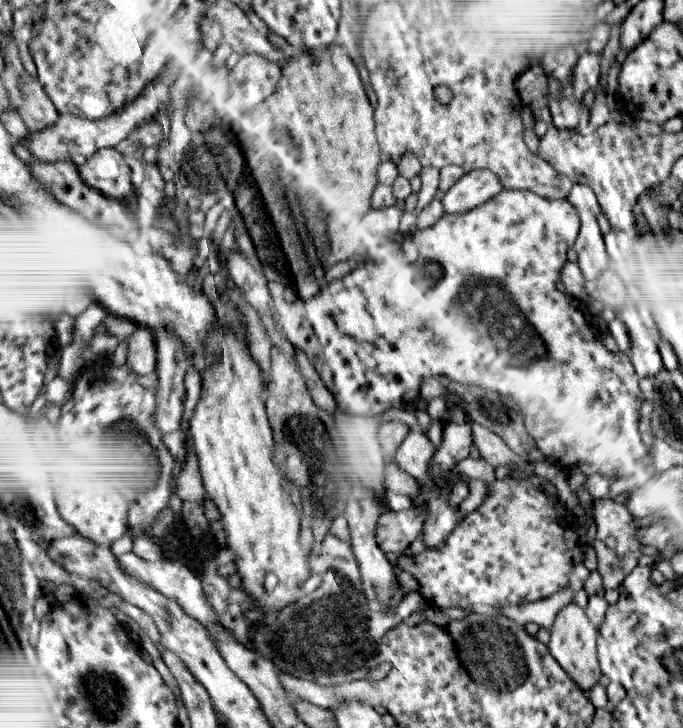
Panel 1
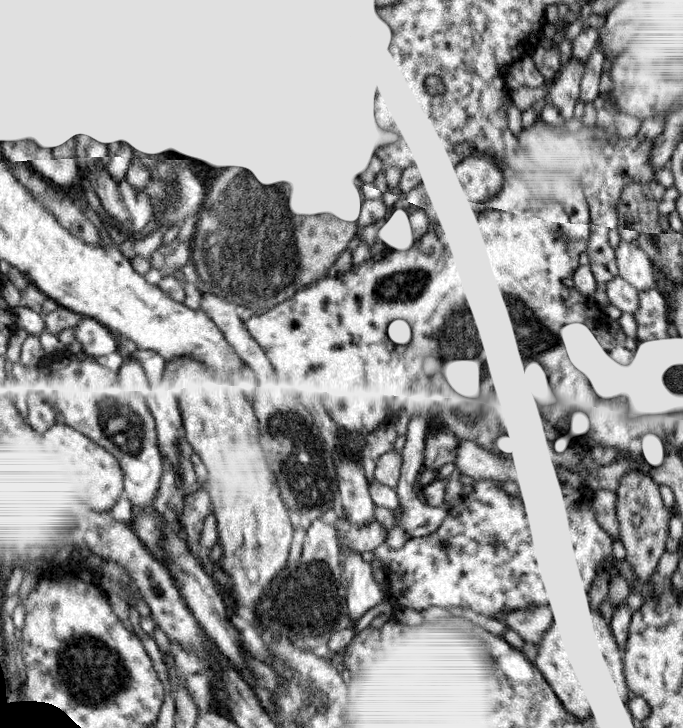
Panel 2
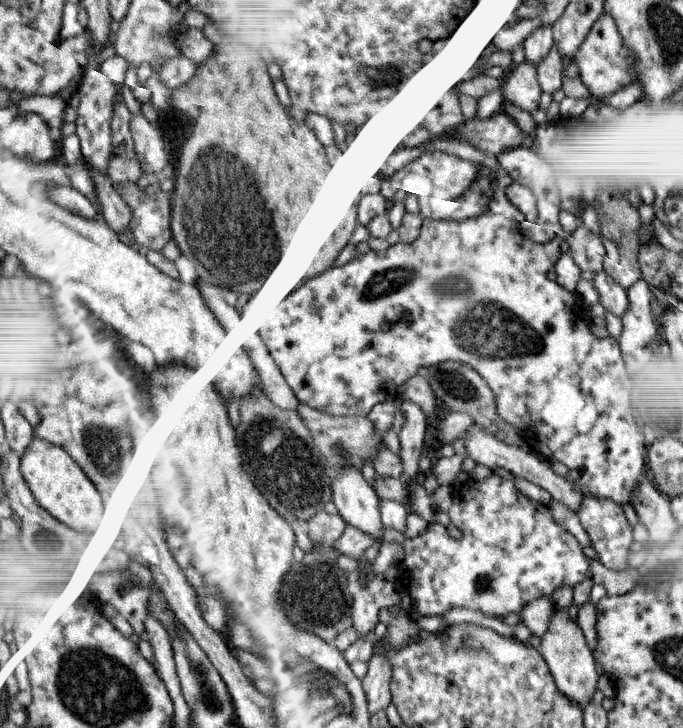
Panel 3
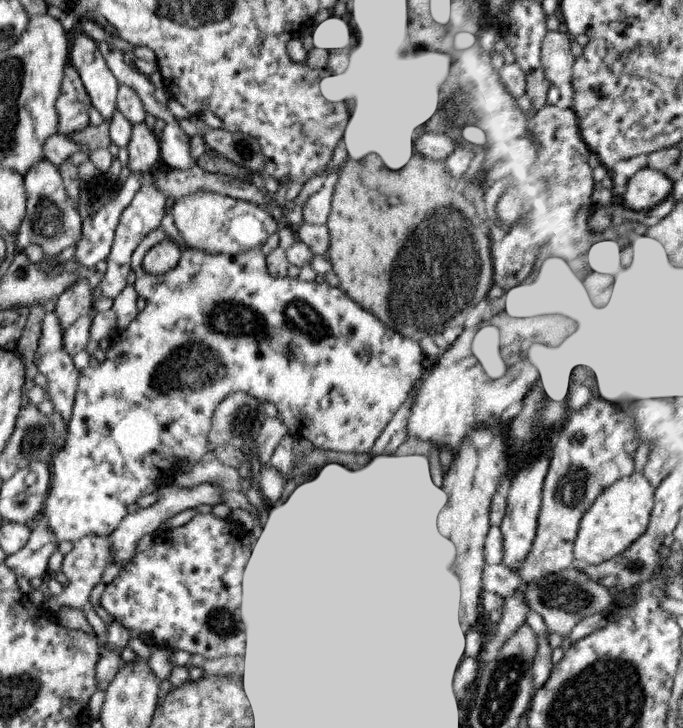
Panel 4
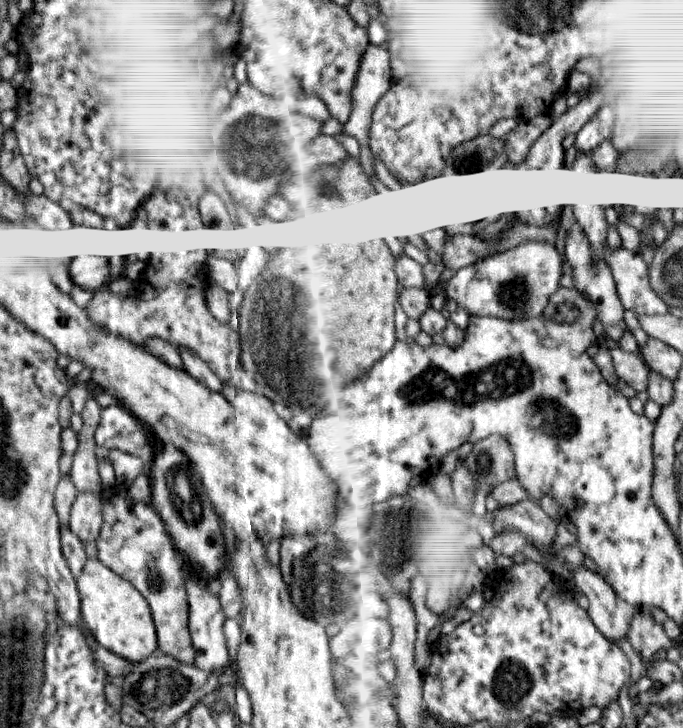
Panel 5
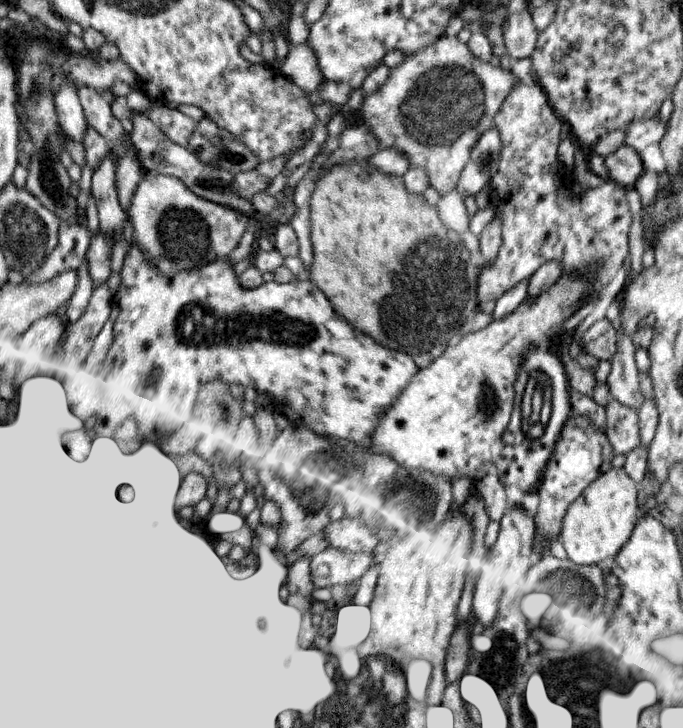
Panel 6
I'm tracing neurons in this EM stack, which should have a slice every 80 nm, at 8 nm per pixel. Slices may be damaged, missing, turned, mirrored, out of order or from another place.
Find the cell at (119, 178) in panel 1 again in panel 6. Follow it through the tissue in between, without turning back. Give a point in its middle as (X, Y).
(623, 167)

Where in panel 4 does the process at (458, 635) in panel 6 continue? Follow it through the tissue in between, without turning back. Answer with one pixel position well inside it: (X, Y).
(462, 677)

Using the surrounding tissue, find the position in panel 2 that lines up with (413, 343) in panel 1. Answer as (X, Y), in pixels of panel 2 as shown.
(383, 349)

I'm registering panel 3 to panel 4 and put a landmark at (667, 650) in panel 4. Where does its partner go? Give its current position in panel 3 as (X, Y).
(23, 631)

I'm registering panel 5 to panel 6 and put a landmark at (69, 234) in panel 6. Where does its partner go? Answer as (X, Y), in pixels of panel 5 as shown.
(635, 279)

